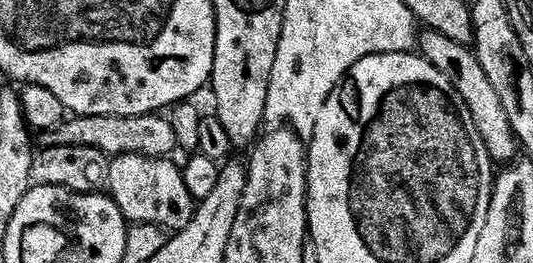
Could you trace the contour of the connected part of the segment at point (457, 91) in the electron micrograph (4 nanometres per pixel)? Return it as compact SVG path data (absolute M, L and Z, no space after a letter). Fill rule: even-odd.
M422 29L418 33L418 51L422 57L428 59L433 67L443 72L452 84L454 95L463 102L468 114L468 121L479 137L482 147L488 154L499 162L511 159L517 153L517 141L510 128L510 120L499 100L494 86L483 72L476 53L465 45L449 39L449 37L431 29Z

